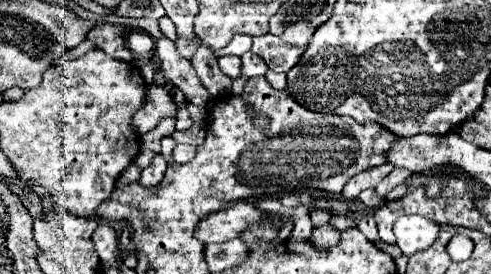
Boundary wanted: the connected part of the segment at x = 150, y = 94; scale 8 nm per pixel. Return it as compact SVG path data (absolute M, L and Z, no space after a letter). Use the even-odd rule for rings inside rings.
M147 84L147 94L145 94L145 106L131 118L133 130L143 136L145 132L153 130L163 118L173 118L177 114L175 100L171 92L157 84Z

